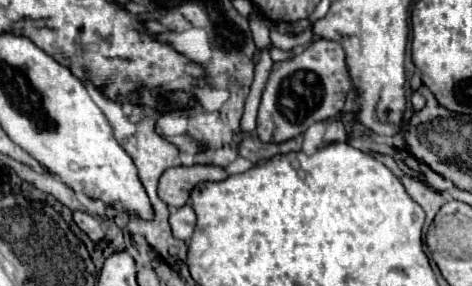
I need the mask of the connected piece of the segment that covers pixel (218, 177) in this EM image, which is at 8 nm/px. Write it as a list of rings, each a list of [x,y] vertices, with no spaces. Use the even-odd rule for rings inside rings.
[[[192,165],[192,167],[172,167],[164,171],[158,185],[158,195],[166,205],[182,207],[186,205],[190,191],[204,181],[224,181],[228,177],[226,169],[216,165]]]

